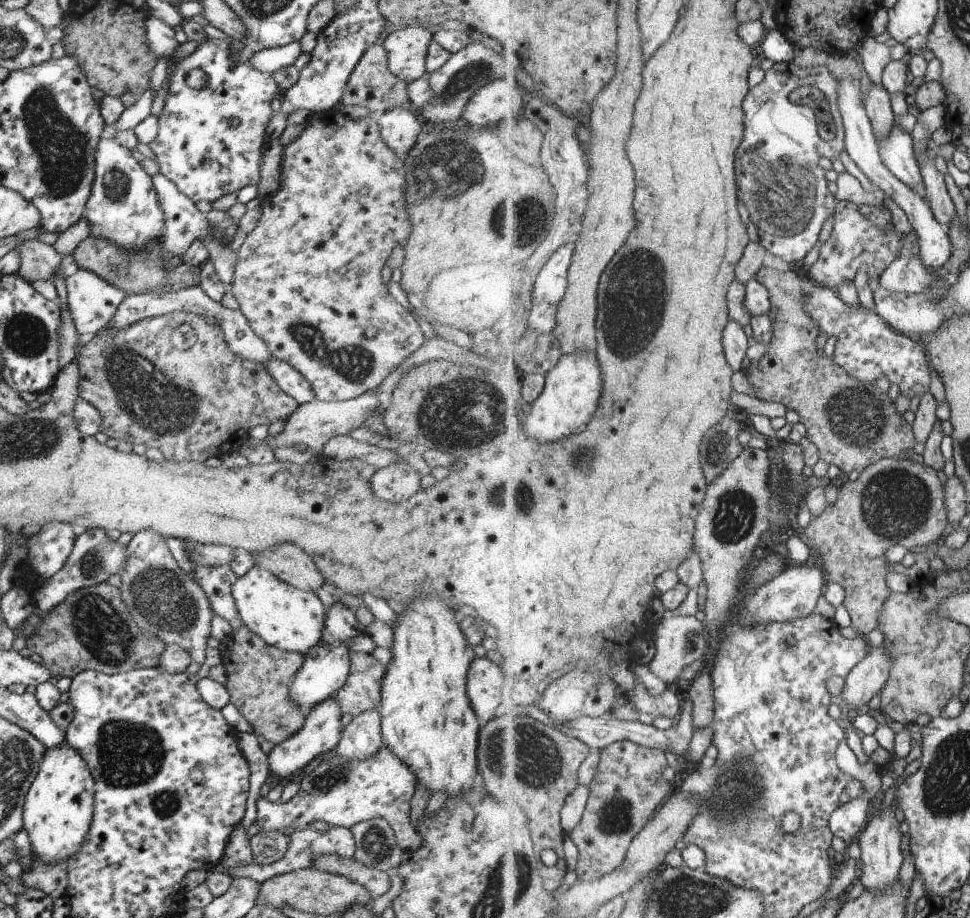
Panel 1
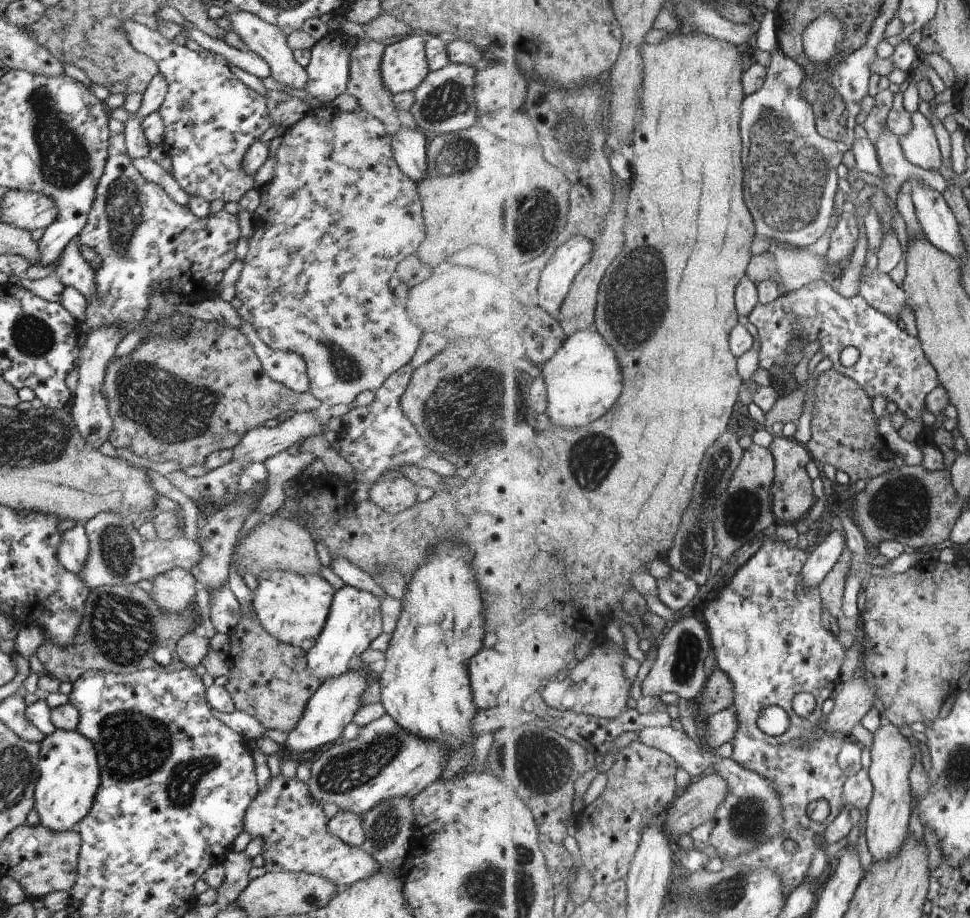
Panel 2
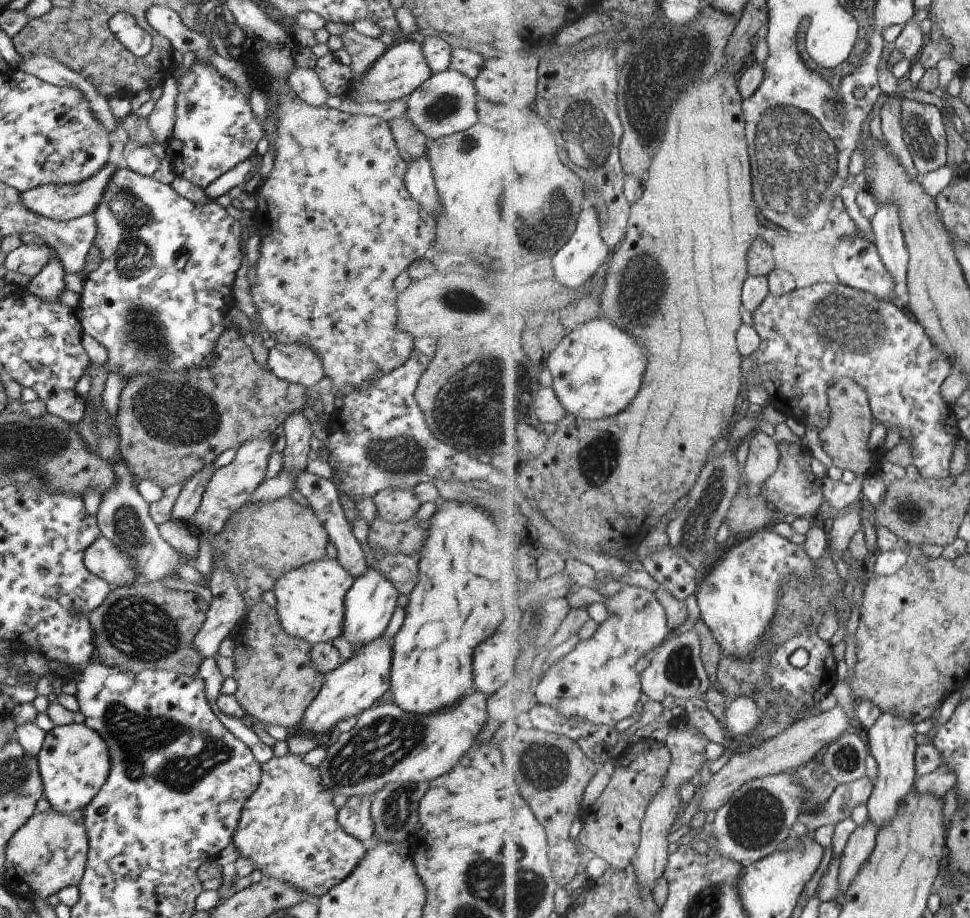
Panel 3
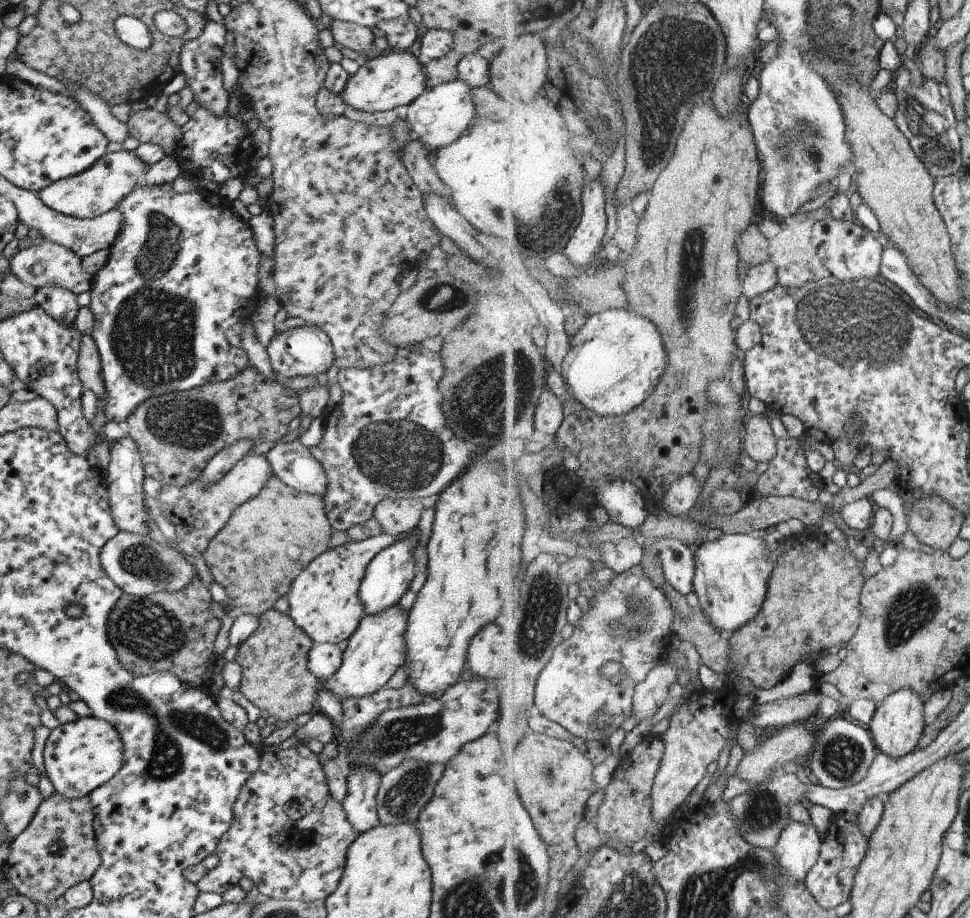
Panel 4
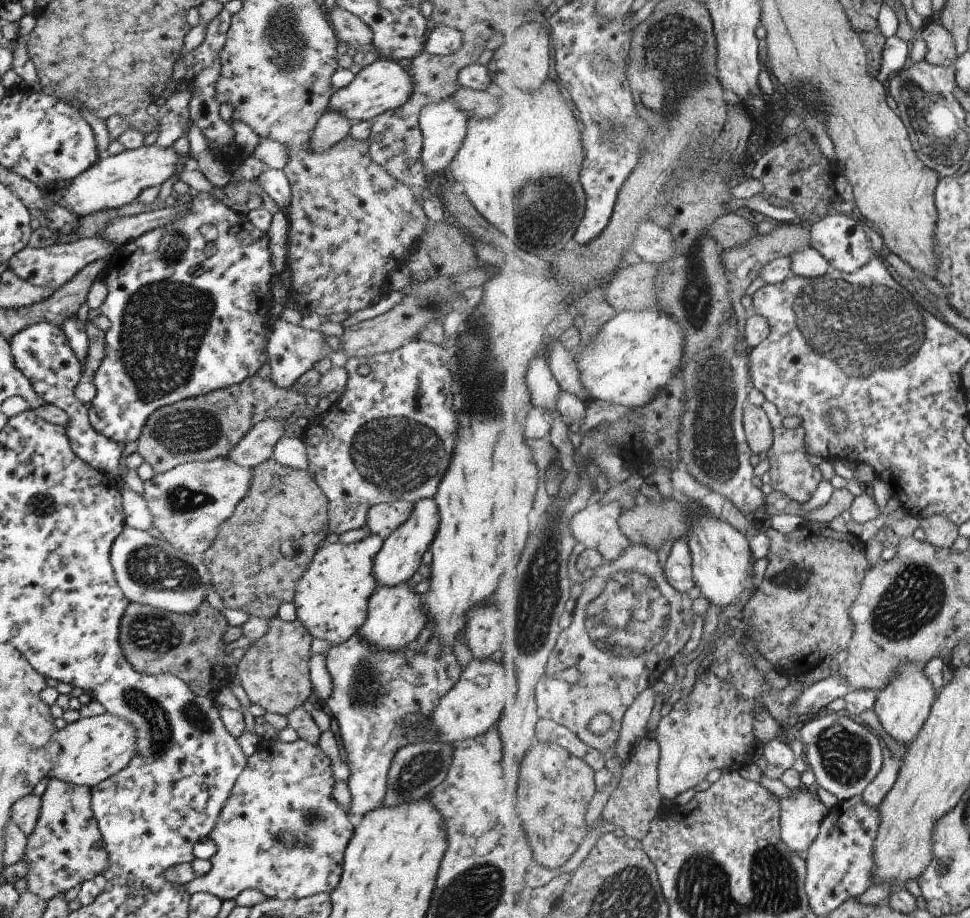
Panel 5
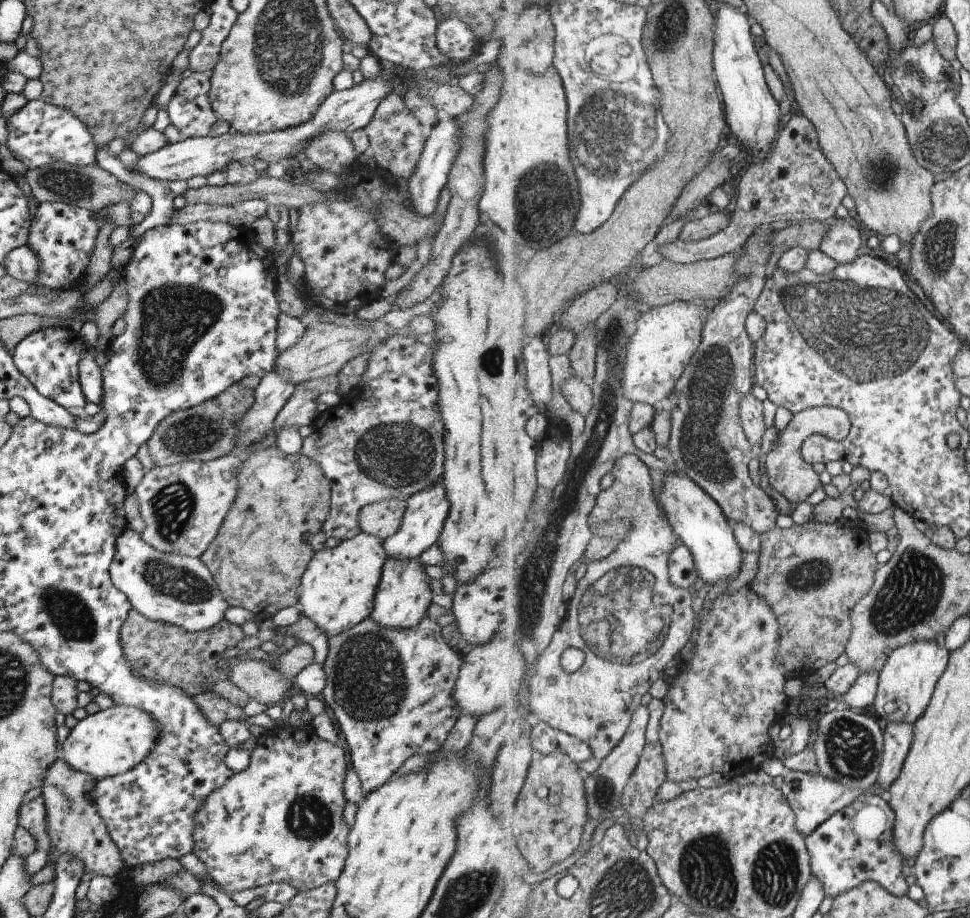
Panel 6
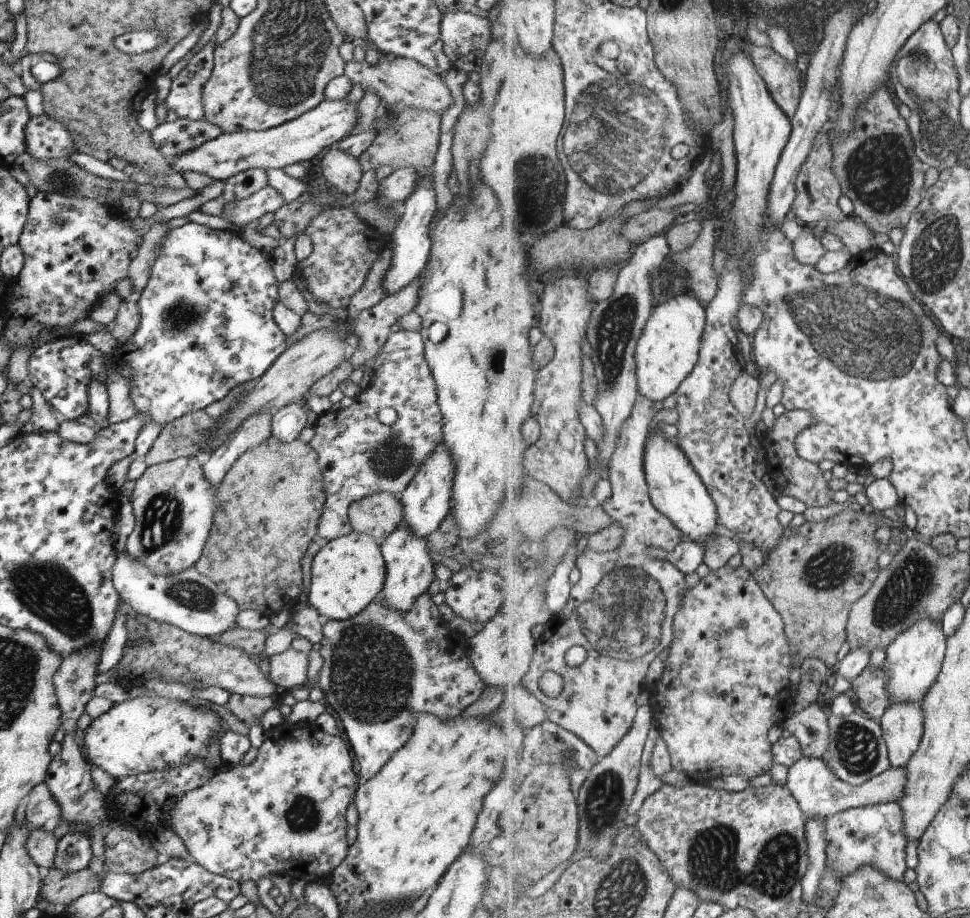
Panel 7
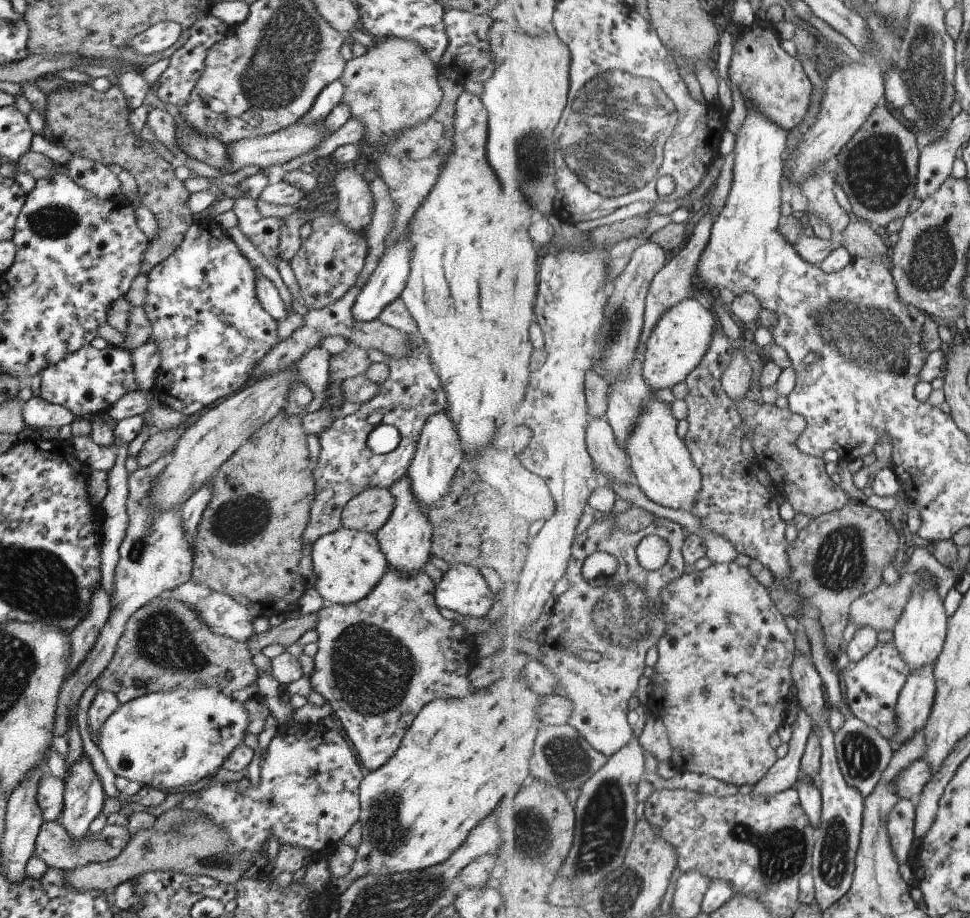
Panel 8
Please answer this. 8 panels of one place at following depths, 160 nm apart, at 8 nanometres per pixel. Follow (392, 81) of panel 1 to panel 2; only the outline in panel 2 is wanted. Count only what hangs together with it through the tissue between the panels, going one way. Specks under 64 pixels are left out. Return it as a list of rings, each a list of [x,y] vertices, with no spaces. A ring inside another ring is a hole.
[[[367,37],[358,38],[356,44],[350,50],[349,79],[346,82],[347,94],[351,94],[357,100],[363,111],[373,114],[380,119],[385,132],[391,136],[401,129],[415,129],[416,122],[407,110],[399,110],[393,106],[392,94],[383,86],[379,74],[380,58],[382,50],[385,50],[380,41],[371,40]]]

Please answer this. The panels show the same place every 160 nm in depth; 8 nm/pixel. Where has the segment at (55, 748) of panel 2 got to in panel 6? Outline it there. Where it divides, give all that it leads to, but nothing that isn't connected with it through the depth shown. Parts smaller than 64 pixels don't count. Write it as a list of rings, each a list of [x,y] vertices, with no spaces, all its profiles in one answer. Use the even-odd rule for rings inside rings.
[[[114,704],[77,721],[56,753],[72,769],[90,774],[96,781],[120,775],[148,755],[158,737],[157,726],[156,720],[141,708]]]

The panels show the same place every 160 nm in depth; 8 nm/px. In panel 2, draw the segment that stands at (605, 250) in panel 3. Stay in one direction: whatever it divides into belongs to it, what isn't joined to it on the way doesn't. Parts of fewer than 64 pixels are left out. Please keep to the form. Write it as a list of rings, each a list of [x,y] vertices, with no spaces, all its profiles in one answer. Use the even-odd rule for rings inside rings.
[[[576,234],[557,247],[540,278],[538,310],[559,316],[573,281],[579,271],[592,260],[595,249],[595,240],[583,234]]]

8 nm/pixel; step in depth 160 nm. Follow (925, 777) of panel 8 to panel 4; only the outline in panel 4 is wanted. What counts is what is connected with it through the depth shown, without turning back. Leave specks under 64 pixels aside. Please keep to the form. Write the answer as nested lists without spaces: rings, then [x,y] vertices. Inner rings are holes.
[[[791,821],[781,833],[775,848],[782,873],[803,883],[820,859],[822,842],[815,824]]]

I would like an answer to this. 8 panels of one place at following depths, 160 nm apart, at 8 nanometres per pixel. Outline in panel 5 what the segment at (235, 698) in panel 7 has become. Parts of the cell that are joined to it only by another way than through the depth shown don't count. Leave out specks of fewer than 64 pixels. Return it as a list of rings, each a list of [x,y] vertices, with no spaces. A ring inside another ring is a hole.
[[[207,601],[200,604],[194,615],[178,615],[149,605],[128,603],[121,616],[118,641],[135,672],[144,675],[169,673],[180,677],[195,695],[213,700],[231,679],[224,669],[227,644],[221,641],[228,626],[225,617]]]

